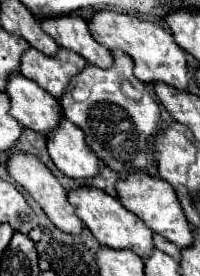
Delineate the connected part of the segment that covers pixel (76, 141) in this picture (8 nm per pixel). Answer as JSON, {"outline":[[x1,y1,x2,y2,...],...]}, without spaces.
{"outline":[[63,120,55,134,47,136,47,150,53,164,73,180,91,180,99,174,99,160,85,144,79,126]]}

